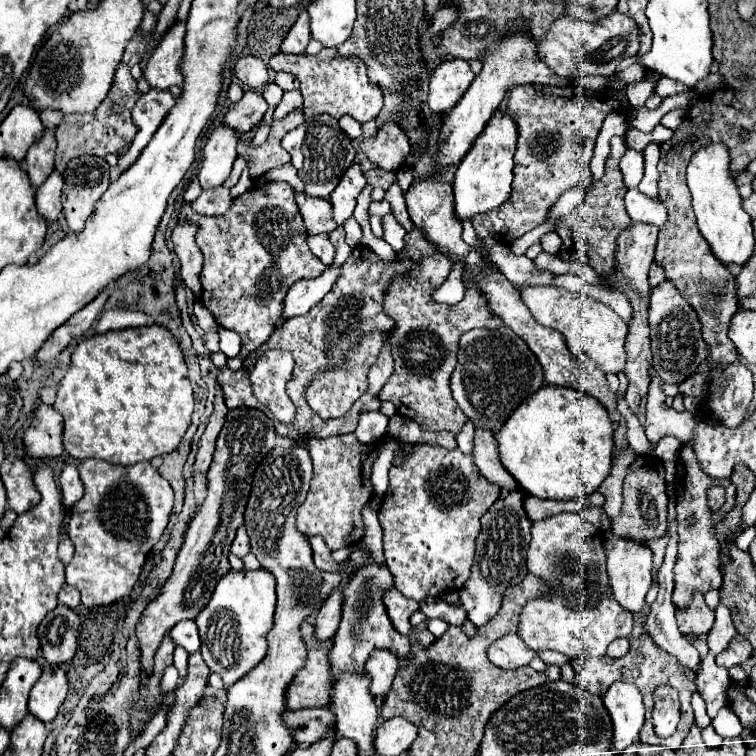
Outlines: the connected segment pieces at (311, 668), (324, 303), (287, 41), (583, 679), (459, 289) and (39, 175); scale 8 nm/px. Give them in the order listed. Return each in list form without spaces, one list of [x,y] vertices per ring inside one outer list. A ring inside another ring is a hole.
[[[310,622],[302,624],[304,642],[308,642],[308,664],[296,674],[288,688],[288,708],[322,708],[330,704],[332,692],[332,672],[328,654],[332,650],[332,640],[316,640],[314,626]]]
[[[414,228],[408,236],[406,236],[406,250],[402,252],[402,260],[396,260],[396,264],[384,264],[382,260],[376,258],[376,254],[366,248],[366,246],[356,246],[352,250],[352,256],[344,262],[342,274],[338,278],[338,282],[334,284],[334,288],[316,304],[310,308],[308,314],[302,316],[292,316],[288,320],[284,320],[274,334],[270,336],[270,340],[262,346],[264,350],[270,348],[280,348],[280,350],[288,350],[294,360],[294,376],[290,380],[290,398],[296,406],[296,418],[292,424],[282,424],[278,420],[274,420],[274,430],[278,436],[290,436],[290,438],[326,438],[326,436],[334,436],[334,434],[348,434],[354,432],[356,424],[358,424],[358,416],[362,412],[370,412],[370,410],[378,410],[380,408],[380,390],[386,384],[386,380],[392,376],[392,354],[390,354],[390,344],[384,344],[382,354],[378,356],[378,360],[370,366],[370,388],[368,392],[358,398],[358,402],[350,408],[348,414],[340,416],[338,420],[322,420],[320,416],[312,414],[312,408],[308,406],[308,402],[304,400],[304,384],[308,384],[308,380],[320,370],[324,368],[324,364],[332,364],[332,360],[336,360],[336,364],[342,360],[344,352],[348,352],[348,348],[358,340],[360,334],[364,332],[392,332],[394,328],[394,320],[388,318],[382,310],[382,302],[384,302],[384,292],[388,288],[388,282],[392,280],[392,276],[406,272],[408,268],[412,268],[412,264],[420,262],[424,256],[430,256],[436,250],[436,246],[432,246],[418,228]]]
[[[300,12],[296,24],[290,28],[288,36],[284,38],[280,52],[284,54],[302,54],[310,42],[310,28],[308,28],[308,14]]]
[[[638,636],[638,638],[630,638],[630,650],[626,656],[622,658],[610,658],[610,656],[600,656],[600,658],[576,658],[572,660],[574,668],[576,668],[576,686],[580,686],[582,690],[588,690],[592,694],[604,696],[604,692],[614,684],[614,682],[630,682],[634,684],[640,692],[642,692],[643,703],[645,706],[645,722],[640,732],[640,742],[646,744],[660,744],[666,746],[670,750],[680,748],[680,744],[684,742],[686,734],[690,732],[692,724],[694,724],[694,714],[692,714],[692,706],[690,706],[690,698],[696,692],[696,674],[690,668],[684,668],[672,654],[664,652],[662,648],[656,648],[656,644],[652,644],[652,640],[648,640],[648,636]],[[660,684],[670,684],[672,688],[678,690],[680,700],[682,700],[682,718],[678,724],[678,730],[670,736],[670,738],[658,738],[652,730],[652,690]]]
[[[454,264],[448,280],[433,293],[433,300],[438,303],[457,304],[464,297],[465,289],[462,286],[462,264]]]
[[[46,128],[42,138],[30,146],[30,150],[24,158],[26,172],[36,188],[50,176],[50,172],[54,168],[54,150],[56,150],[54,130]]]

